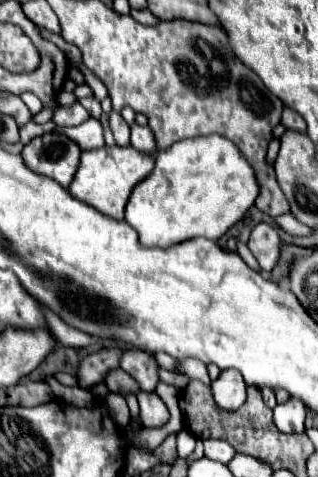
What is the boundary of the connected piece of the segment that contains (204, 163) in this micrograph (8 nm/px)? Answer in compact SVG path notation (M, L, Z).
M212 134L156 152L154 170L134 186L124 220L138 232L142 246L172 246L194 236L218 240L248 212L256 194L258 182L246 158L232 142Z

